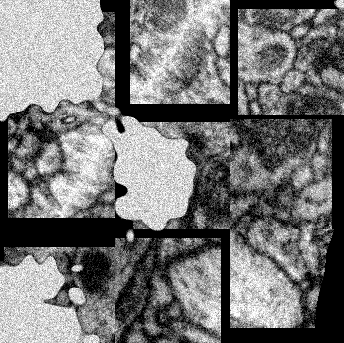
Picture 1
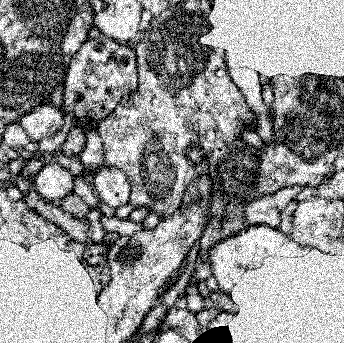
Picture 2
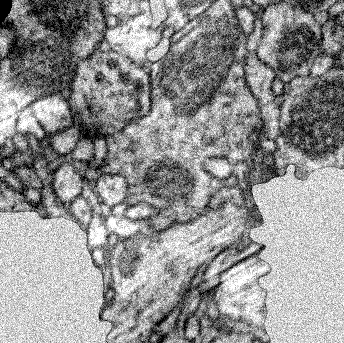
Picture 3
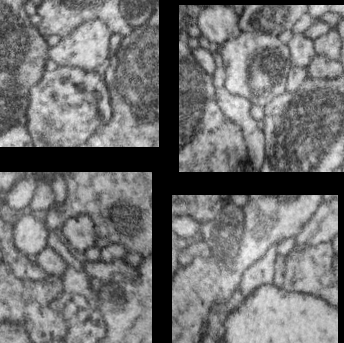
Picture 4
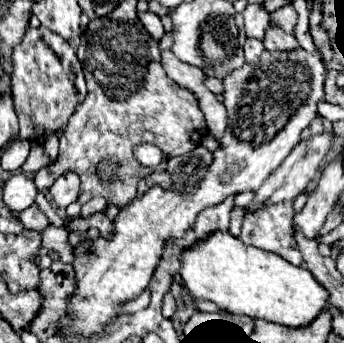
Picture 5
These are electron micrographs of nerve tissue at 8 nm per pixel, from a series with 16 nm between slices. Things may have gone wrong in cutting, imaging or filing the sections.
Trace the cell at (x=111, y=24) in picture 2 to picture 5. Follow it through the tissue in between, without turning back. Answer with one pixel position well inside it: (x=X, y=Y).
(x=63, y=14)

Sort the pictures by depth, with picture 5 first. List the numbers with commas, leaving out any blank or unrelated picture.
5, 4, 3, 2, 1

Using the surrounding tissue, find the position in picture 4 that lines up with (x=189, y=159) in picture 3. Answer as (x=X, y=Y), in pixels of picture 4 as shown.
(x=141, y=193)

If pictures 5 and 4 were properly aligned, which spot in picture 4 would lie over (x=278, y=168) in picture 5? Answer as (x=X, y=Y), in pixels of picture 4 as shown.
(x=309, y=220)

